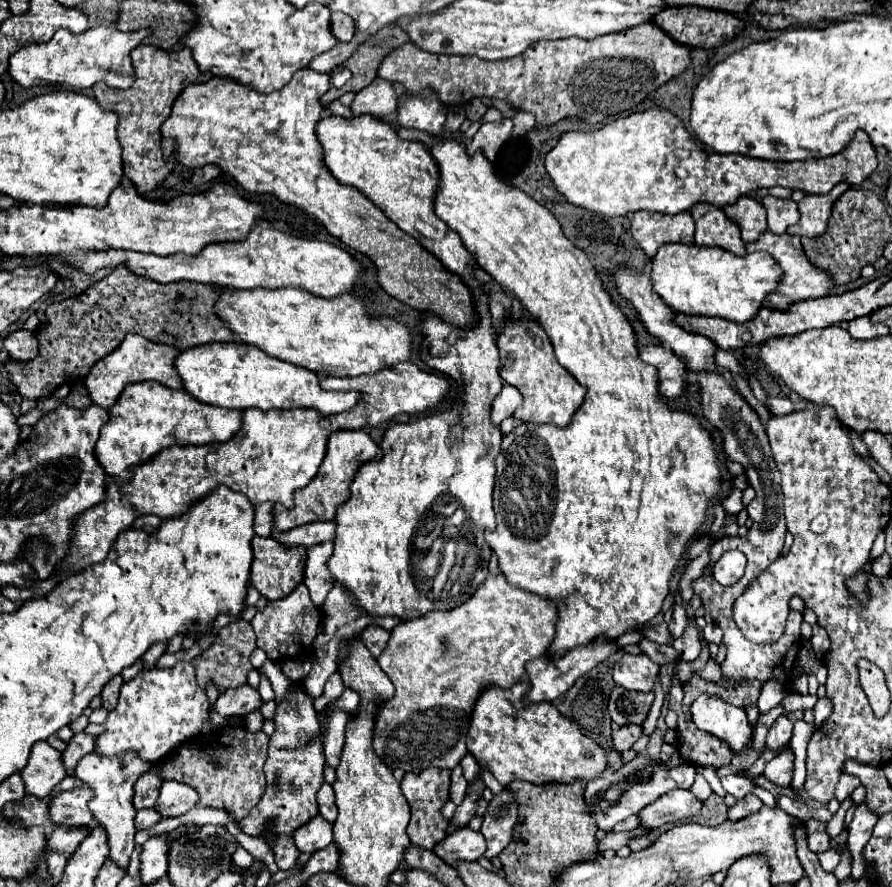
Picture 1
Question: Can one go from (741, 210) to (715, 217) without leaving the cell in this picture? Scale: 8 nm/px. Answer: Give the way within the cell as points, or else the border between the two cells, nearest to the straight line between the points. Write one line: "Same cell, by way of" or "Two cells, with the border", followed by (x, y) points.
Two cells, with the border (723, 208), (728, 219), (734, 221), (740, 228), (742, 241), (745, 244)

